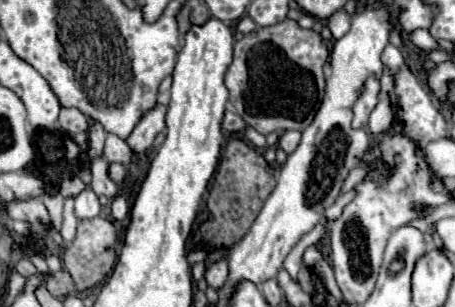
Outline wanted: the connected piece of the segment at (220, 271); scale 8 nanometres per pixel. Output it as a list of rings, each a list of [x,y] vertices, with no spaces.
[[[221,259],[221,261],[211,263],[207,273],[205,273],[205,281],[207,281],[209,287],[219,291],[225,285],[225,281],[227,281],[227,261]]]

